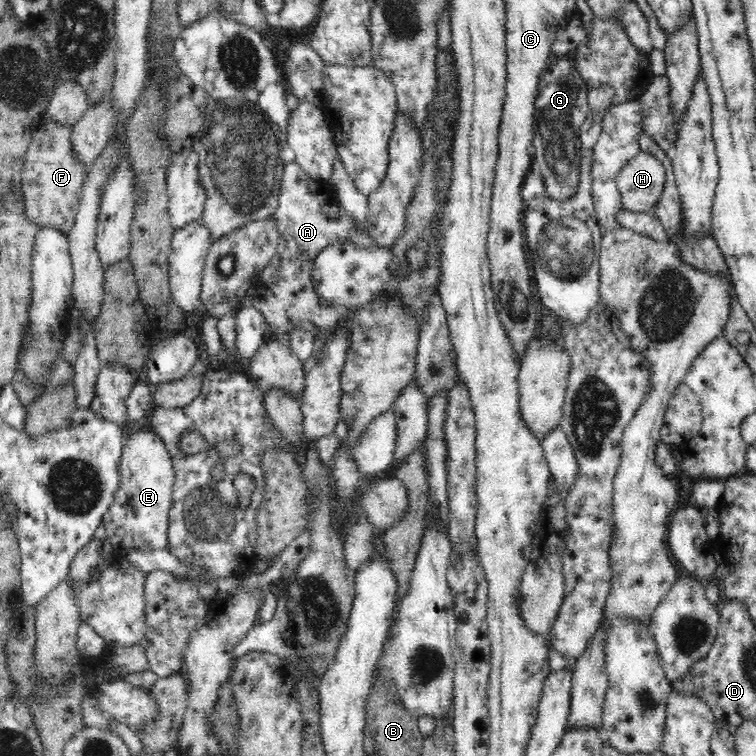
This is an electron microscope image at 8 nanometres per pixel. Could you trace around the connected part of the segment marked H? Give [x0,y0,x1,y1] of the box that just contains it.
[616,151,665,213]

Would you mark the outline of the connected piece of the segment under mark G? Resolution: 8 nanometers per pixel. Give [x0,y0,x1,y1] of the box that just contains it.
[533,50,590,202]

